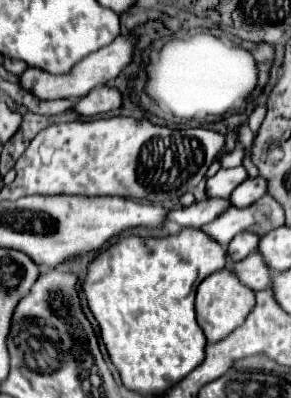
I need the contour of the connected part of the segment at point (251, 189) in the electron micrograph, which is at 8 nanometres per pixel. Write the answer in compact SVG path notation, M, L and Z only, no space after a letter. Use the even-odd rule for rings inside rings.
M259 176L259 178L247 178L243 180L229 196L229 202L235 206L235 208L245 208L249 206L251 202L255 202L257 198L261 198L265 194L265 180Z

